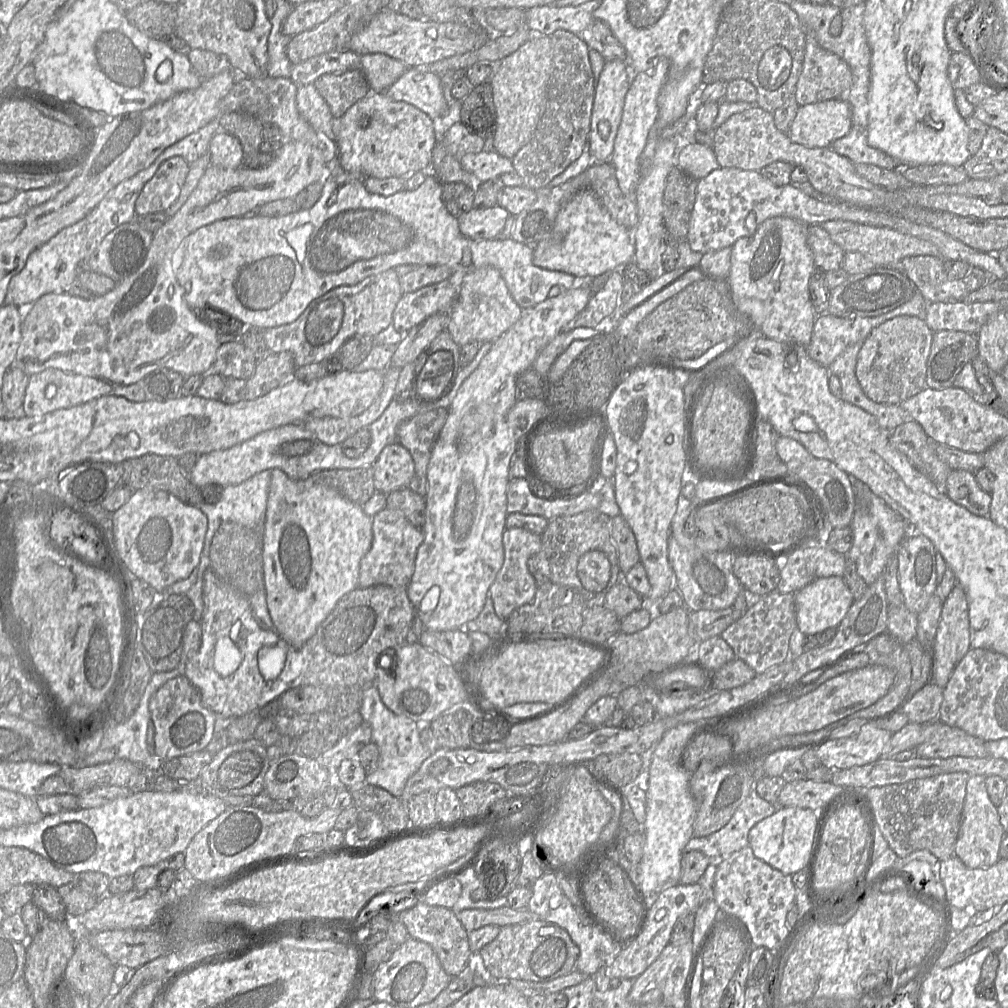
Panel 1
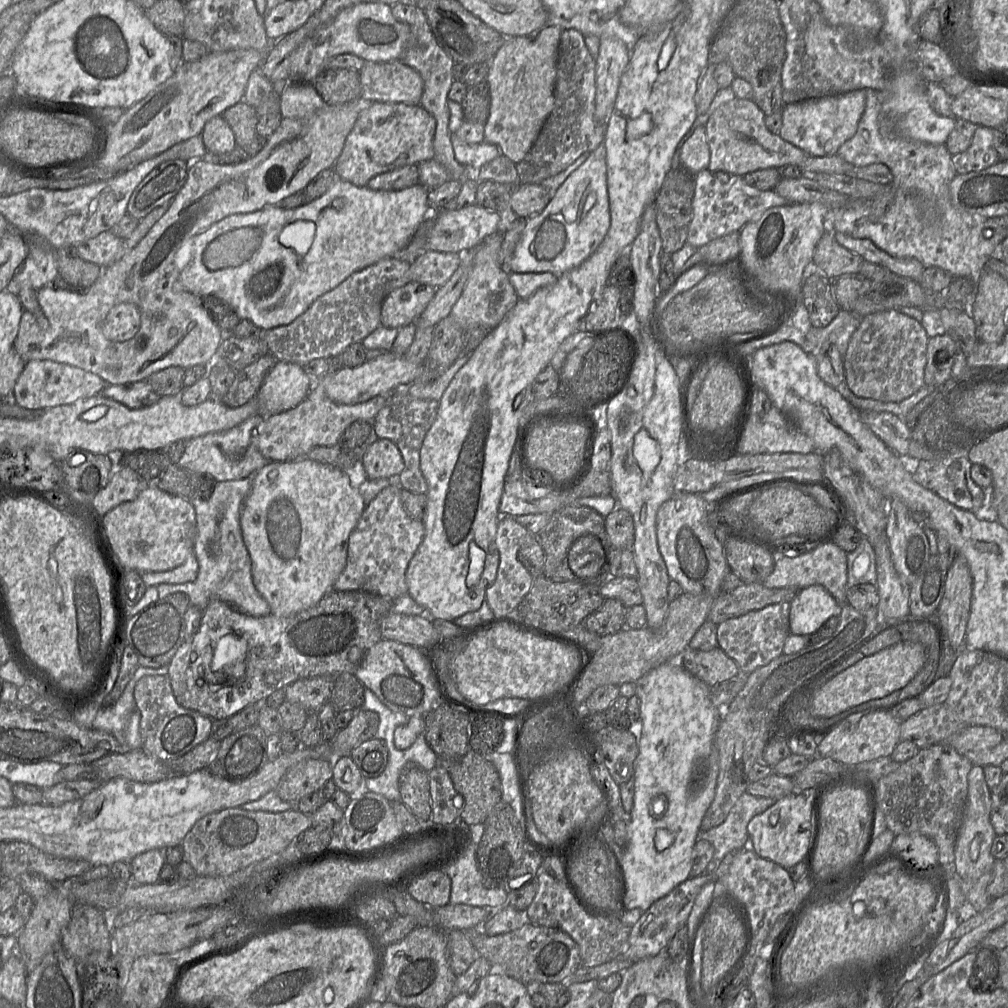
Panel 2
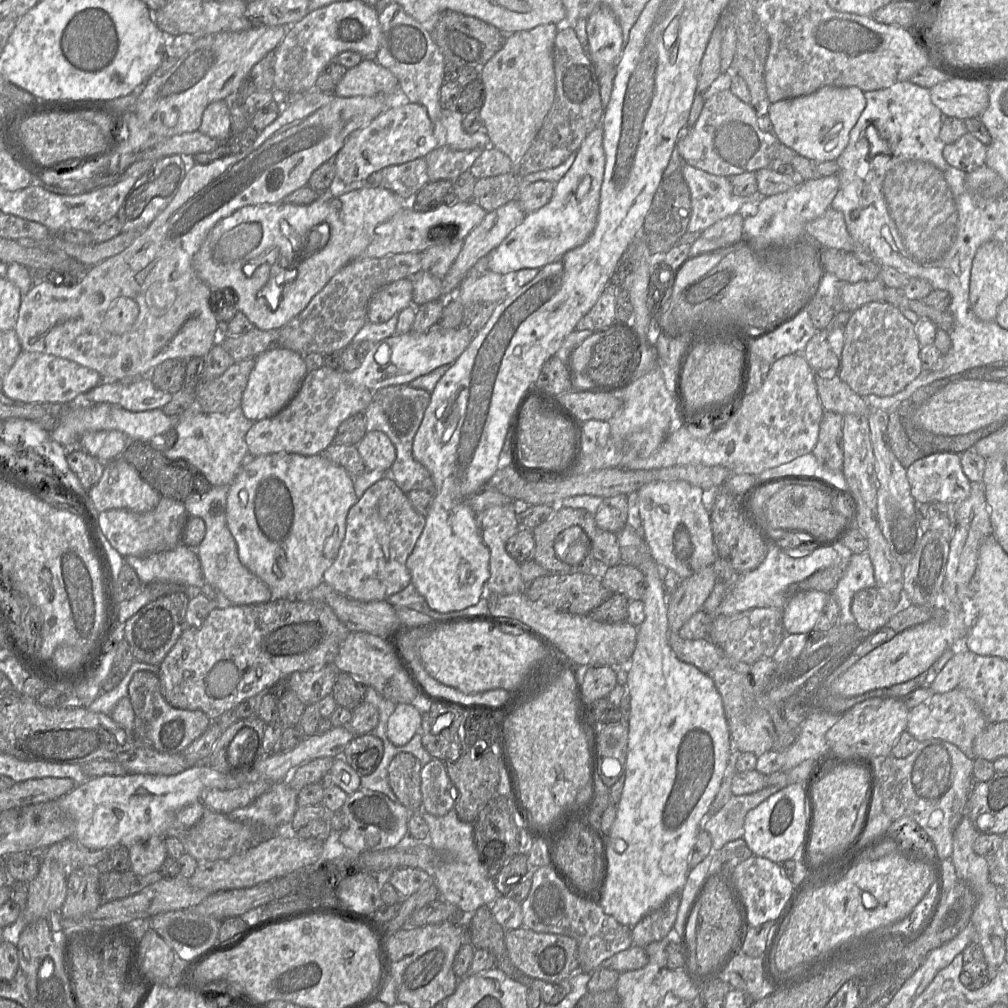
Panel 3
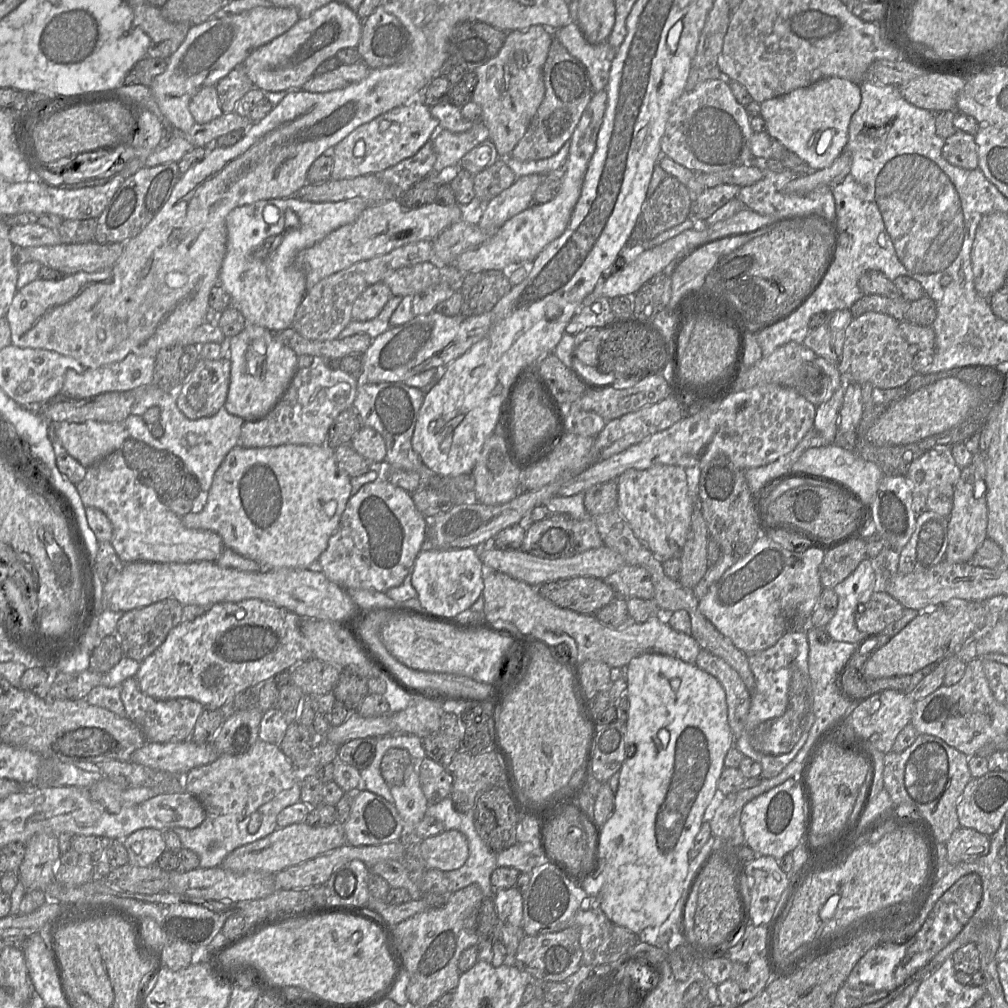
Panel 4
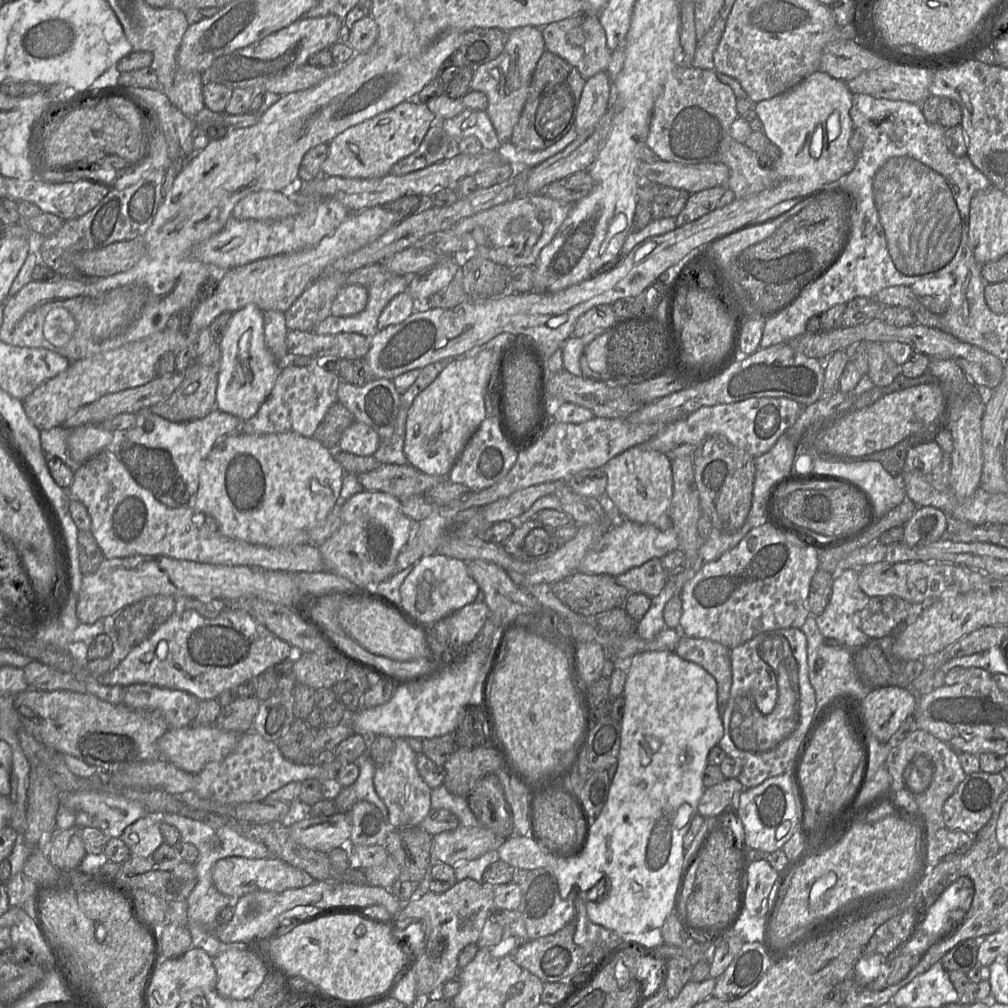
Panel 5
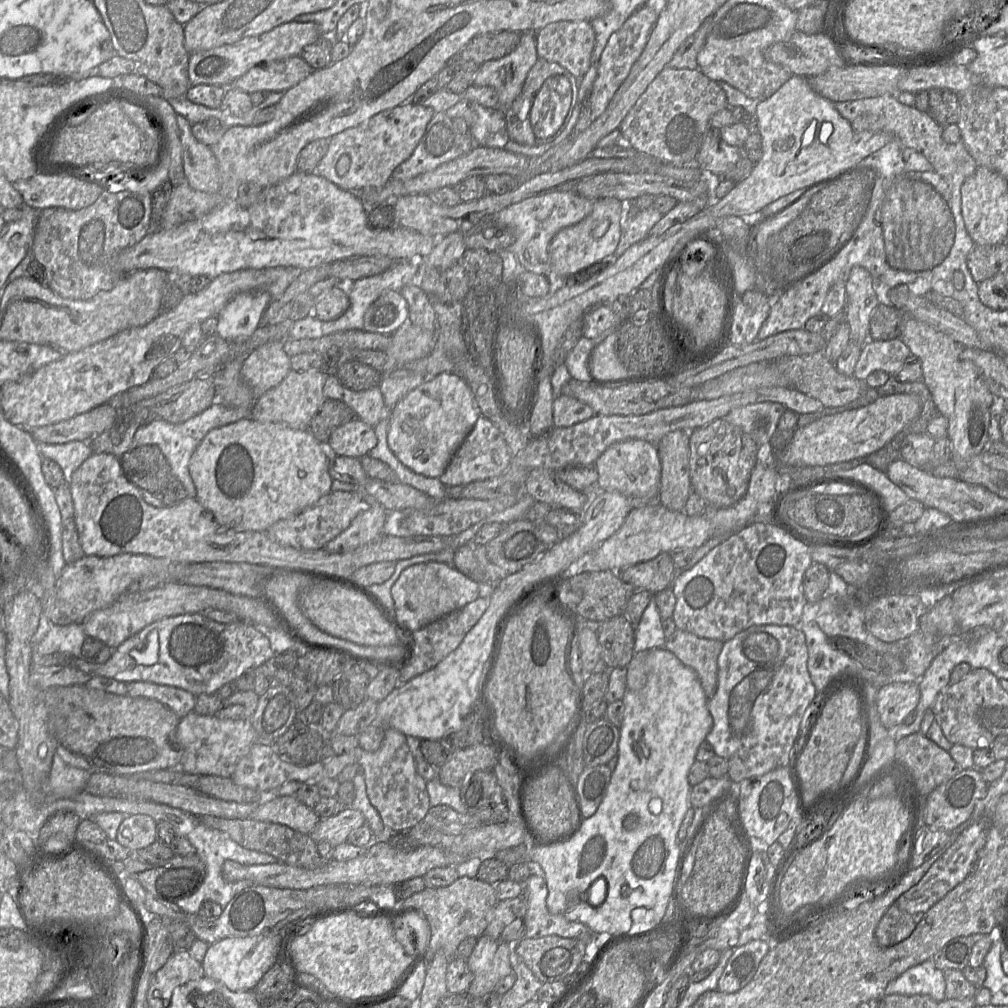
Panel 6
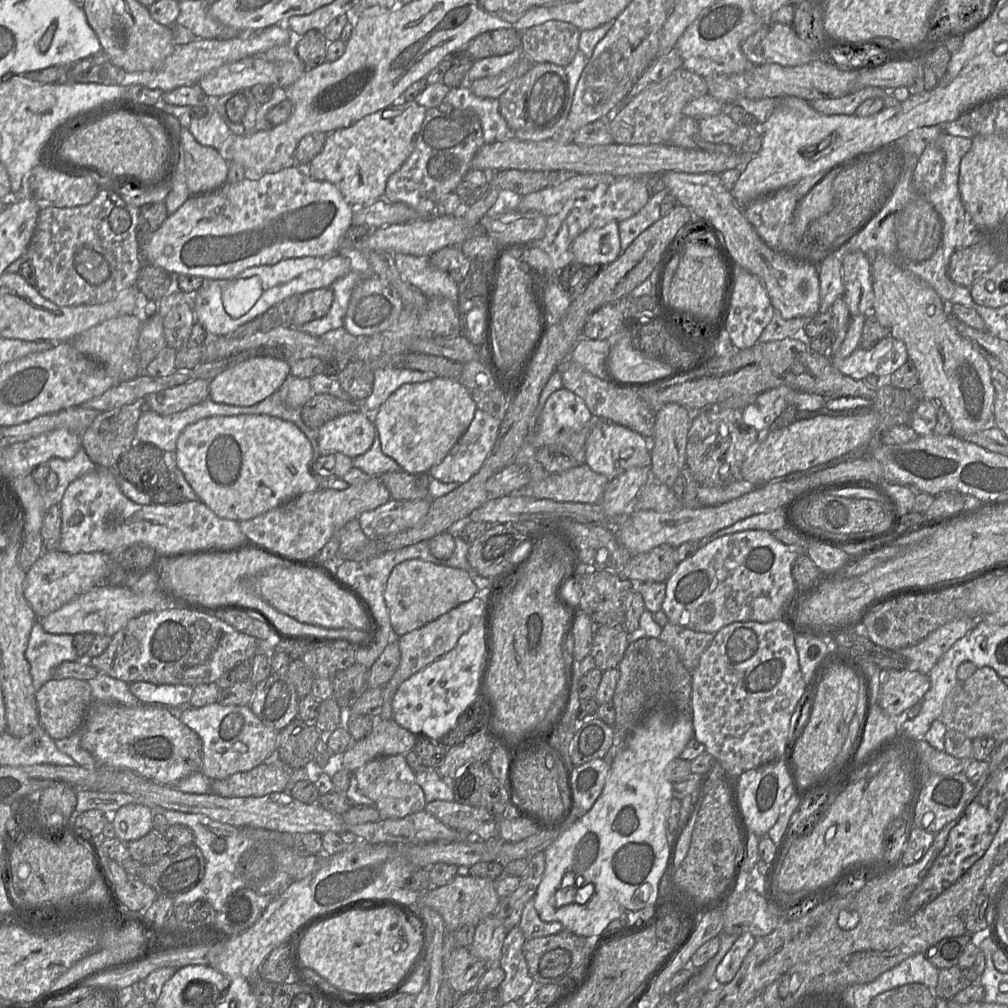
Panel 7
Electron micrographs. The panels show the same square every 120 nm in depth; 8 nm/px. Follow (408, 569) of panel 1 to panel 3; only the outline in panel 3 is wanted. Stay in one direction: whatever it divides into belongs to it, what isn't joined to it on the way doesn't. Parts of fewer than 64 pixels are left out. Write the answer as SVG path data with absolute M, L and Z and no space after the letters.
M389 474L371 485L361 498L349 509L346 517L346 532L338 555L325 571L323 581L337 592L361 601L386 601L391 595L403 590L411 582L406 561L412 553L426 524L426 518L411 505Z

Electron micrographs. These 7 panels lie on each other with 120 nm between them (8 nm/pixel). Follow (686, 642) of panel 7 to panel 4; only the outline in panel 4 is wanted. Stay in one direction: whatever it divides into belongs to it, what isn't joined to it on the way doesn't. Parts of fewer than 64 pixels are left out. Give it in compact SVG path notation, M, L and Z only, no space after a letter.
M701 649L696 666L718 679L725 694L728 711L728 723L734 736L734 745L740 737L751 704L751 693L741 677L723 659Z

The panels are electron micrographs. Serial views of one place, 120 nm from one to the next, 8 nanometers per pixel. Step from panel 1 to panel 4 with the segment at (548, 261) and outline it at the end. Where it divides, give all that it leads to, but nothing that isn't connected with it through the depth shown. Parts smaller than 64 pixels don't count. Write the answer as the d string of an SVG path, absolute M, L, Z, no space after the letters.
M607 91L594 92L570 139L569 155L560 170L562 187L556 197L545 203L533 203L525 211L506 221L486 242L476 248L462 252L450 265L465 273L484 270L509 272L515 266L529 267L549 243L564 233L580 197L585 173L596 148L596 141L606 108Z

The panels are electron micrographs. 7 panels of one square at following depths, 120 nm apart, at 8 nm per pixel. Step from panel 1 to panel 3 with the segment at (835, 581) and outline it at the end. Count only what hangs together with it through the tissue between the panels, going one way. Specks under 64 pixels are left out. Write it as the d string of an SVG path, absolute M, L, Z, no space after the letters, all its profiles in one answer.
M810 590L800 592L789 599L783 609L782 624L786 634L808 634L831 594Z

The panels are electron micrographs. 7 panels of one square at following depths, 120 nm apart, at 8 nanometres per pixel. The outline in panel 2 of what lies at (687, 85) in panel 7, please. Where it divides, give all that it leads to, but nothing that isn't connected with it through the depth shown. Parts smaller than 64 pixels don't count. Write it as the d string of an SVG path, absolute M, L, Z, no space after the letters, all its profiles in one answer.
M735 97L720 105L704 126L710 148L708 170L744 176L759 169L800 166L810 155L785 141L780 135L770 132L765 125L765 117L753 100Z

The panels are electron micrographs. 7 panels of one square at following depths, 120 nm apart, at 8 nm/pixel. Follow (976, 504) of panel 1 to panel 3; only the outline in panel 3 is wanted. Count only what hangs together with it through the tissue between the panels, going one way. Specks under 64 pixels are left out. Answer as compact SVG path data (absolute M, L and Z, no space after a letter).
M937 452L925 455L908 467L907 477L916 502L959 503L970 495L971 481L962 469L960 455L954 452Z

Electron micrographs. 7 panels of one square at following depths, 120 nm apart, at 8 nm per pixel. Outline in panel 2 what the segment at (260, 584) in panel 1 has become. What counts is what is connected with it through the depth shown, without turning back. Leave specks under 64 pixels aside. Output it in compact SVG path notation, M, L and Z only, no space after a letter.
M252 478L217 482L209 499L190 499L196 513L197 535L194 554L198 559L199 571L195 581L183 584L159 584L159 598L174 593L185 593L191 605L206 609L212 600L221 600L253 617L264 617L271 613L268 602L261 596L253 583L252 564L245 546L240 527L240 516L244 501L252 486Z

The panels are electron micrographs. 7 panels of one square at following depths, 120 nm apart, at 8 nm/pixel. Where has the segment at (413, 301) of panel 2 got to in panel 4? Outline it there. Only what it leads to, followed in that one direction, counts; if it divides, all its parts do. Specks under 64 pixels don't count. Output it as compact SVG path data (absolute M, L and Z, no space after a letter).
M384 283L369 286L354 302L352 320L369 321L379 315L392 297L390 288Z

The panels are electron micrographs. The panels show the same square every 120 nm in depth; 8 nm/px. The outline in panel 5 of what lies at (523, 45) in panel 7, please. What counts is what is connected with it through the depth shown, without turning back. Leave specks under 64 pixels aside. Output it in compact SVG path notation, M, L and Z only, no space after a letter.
M581 13L539 28L541 28L545 49L574 66L585 80L601 71L606 72L611 51L607 47L605 32L597 15Z

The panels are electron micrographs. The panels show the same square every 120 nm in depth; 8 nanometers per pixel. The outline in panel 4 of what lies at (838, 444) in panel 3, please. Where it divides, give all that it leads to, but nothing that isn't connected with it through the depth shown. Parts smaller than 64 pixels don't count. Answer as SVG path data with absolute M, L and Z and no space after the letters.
M841 386L828 401L816 406L814 429L817 431L819 444L833 444L838 441L839 412L843 396L844 387Z

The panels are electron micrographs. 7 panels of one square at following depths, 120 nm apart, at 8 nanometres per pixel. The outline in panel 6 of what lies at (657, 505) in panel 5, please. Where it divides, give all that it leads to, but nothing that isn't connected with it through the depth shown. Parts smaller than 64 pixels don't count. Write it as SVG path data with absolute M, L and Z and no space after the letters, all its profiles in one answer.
M639 439L616 442L601 454L594 465L598 473L599 491L616 491L623 494L631 501L632 509L638 506L659 503L654 502L659 495L661 482L661 462L655 444Z

